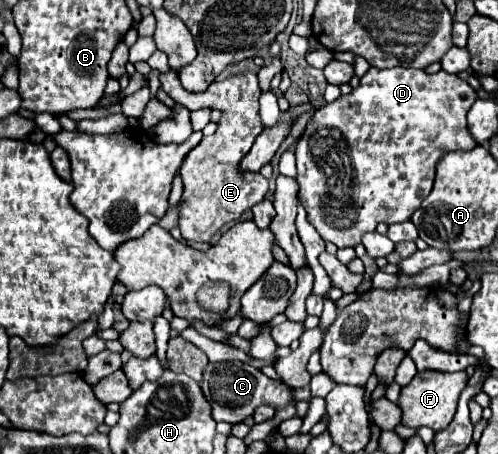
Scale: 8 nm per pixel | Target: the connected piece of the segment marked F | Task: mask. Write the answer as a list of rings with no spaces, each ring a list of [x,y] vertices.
[[[426,370],[422,374],[416,374],[408,386],[402,388],[398,406],[402,410],[402,424],[410,428],[420,428],[428,426],[432,430],[444,430],[454,414],[456,414],[456,404],[462,388],[466,386],[466,372],[460,374],[442,374],[442,372],[432,372]]]

